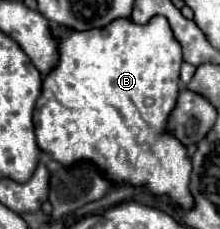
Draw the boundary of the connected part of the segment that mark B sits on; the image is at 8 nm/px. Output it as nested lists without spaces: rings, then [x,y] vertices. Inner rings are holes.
[[[156,16],[142,26],[120,18],[102,30],[76,32],[54,28],[54,36],[60,40],[60,62],[44,76],[42,96],[34,108],[34,130],[40,150],[64,166],[66,162],[90,158],[114,184],[146,186],[154,196],[166,194],[172,198],[172,204],[190,206],[190,158],[180,142],[174,142],[170,134],[162,134],[166,114],[174,108],[180,92],[182,66],[182,48],[168,20]]]

